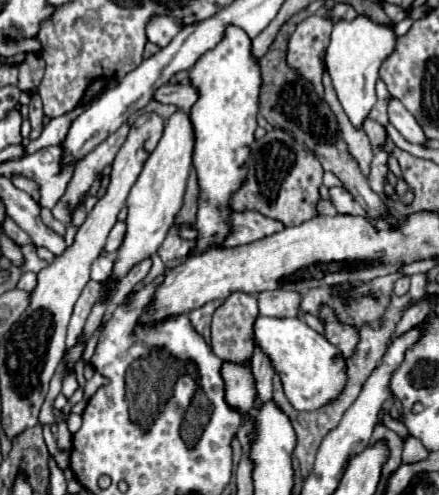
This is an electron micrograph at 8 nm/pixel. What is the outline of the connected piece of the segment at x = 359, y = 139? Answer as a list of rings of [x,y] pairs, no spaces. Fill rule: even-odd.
[[[329,74],[323,76],[323,84],[325,84],[325,102],[331,108],[331,112],[335,114],[335,118],[337,118],[343,142],[347,144],[347,150],[349,150],[351,158],[357,162],[361,174],[369,176],[369,172],[371,172],[371,160],[373,160],[373,150],[371,150],[371,146],[367,142],[367,134],[363,130],[355,130],[351,126],[351,122],[347,122],[347,116],[343,114],[337,98],[335,98],[335,92],[331,90]]]

